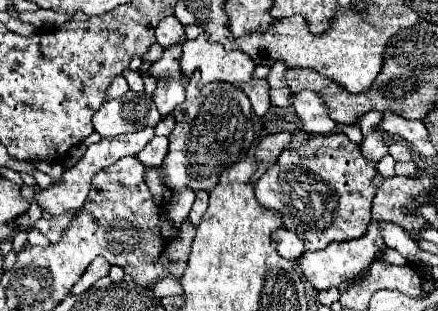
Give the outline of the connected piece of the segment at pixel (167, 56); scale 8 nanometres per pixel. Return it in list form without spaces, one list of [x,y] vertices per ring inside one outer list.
[[[177,43],[177,45],[163,51],[161,59],[151,65],[151,75],[157,77],[157,79],[173,77],[173,79],[185,81],[185,75],[183,75],[181,67],[179,67],[179,61],[181,61],[181,43]]]

